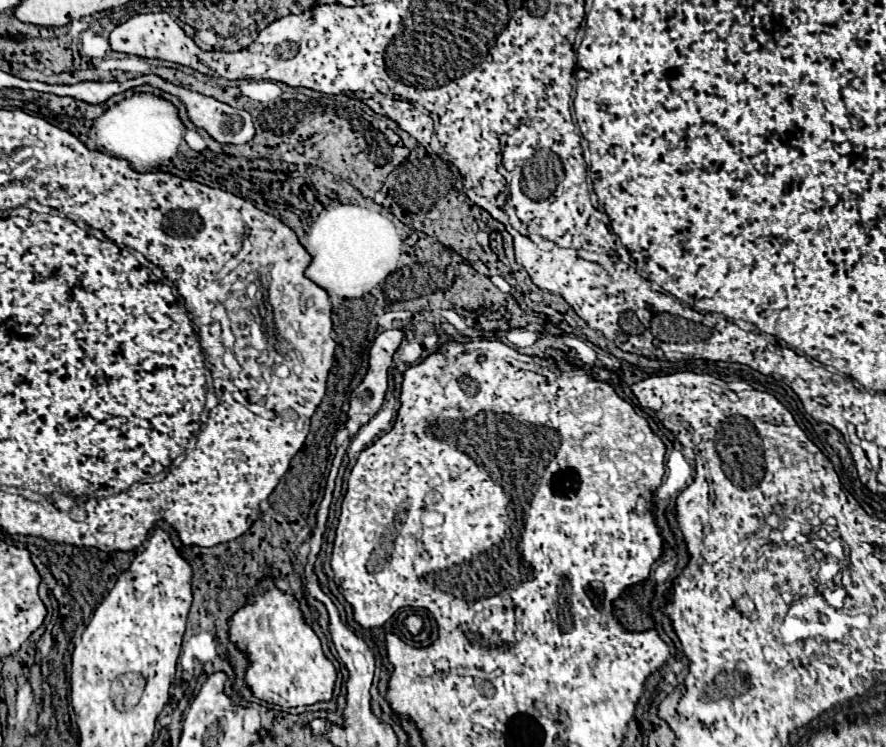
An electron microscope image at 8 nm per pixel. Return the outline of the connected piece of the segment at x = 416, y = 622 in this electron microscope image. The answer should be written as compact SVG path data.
M409 615L409 617L403 619L403 625L409 631L409 635L415 637L415 635L419 635L423 631L423 617L421 615Z

